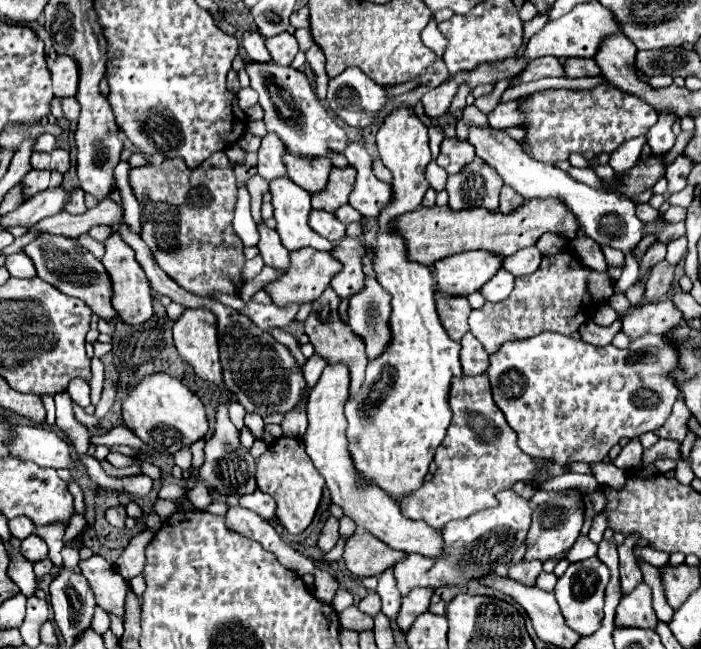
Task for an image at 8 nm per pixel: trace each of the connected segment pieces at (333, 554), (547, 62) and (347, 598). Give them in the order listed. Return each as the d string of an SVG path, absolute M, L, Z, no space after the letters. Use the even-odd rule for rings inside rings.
M340 537L337 545L330 552L325 554L320 562L331 563L339 561L342 558L346 542L347 540L345 538Z
M544 56L544 58L532 60L524 72L520 72L518 76L514 76L510 80L510 84L532 82L532 80L540 80L540 78L546 78L546 76L564 76L560 60L556 60L552 56Z
M342 588L336 592L336 596L334 596L334 600L332 600L332 606L336 608L336 612L342 612L344 608L348 608L348 606L352 606L352 604L354 604L352 594L350 594L350 592L344 592Z

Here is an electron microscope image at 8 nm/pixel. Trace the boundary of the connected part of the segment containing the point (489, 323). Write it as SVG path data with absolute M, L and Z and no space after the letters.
M570 250L554 256L542 256L542 264L528 276L518 276L512 294L502 302L486 302L482 308L470 314L470 332L482 342L488 354L494 354L502 342L522 340L540 332L558 332L572 336L578 332L582 322L588 320L588 306L594 304L588 292L588 276L592 268L574 260Z

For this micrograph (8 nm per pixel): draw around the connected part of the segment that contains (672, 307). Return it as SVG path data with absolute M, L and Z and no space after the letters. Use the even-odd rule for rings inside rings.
M670 298L658 302L646 302L628 312L630 314L624 314L622 318L622 332L628 334L630 340L646 332L652 334L668 332L682 322L682 312L676 308L676 304Z

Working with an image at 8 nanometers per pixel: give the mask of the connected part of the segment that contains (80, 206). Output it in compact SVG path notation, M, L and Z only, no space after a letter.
M80 188L70 190L66 210L68 210L70 214L82 214L82 212L86 212L86 206L84 206L84 192L82 192Z

